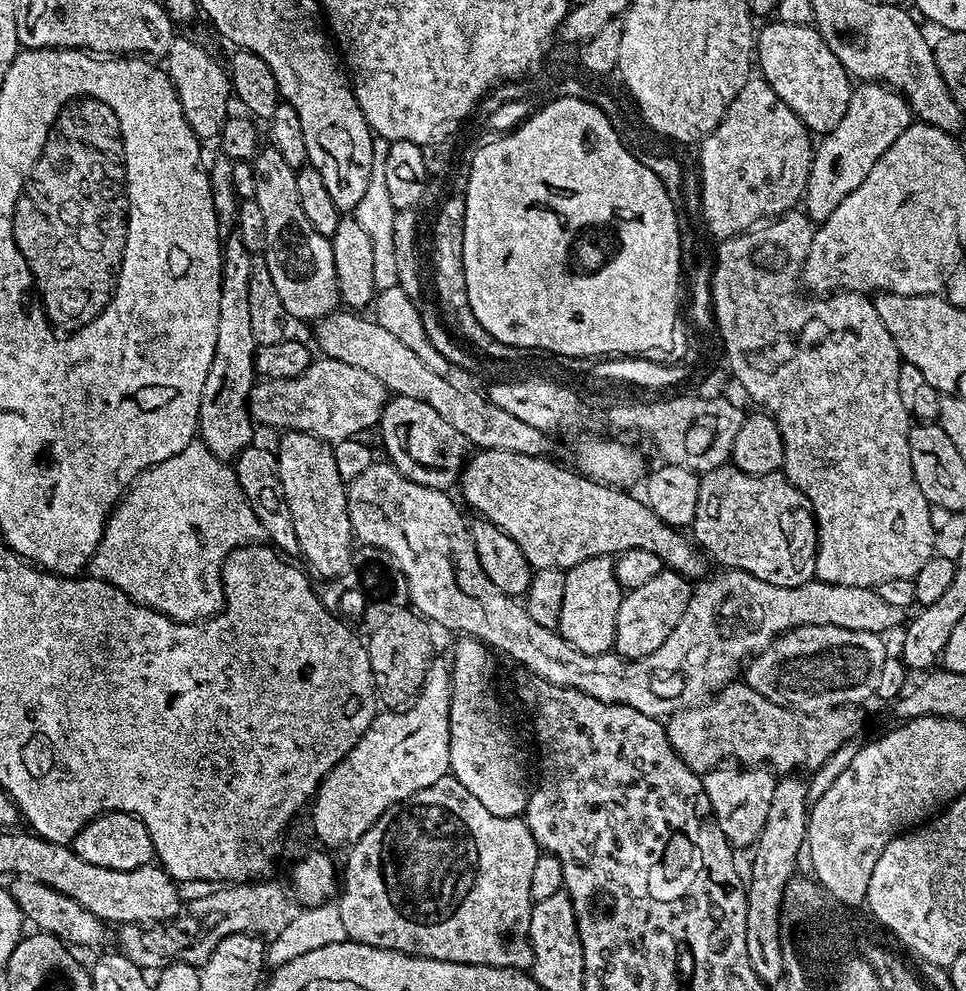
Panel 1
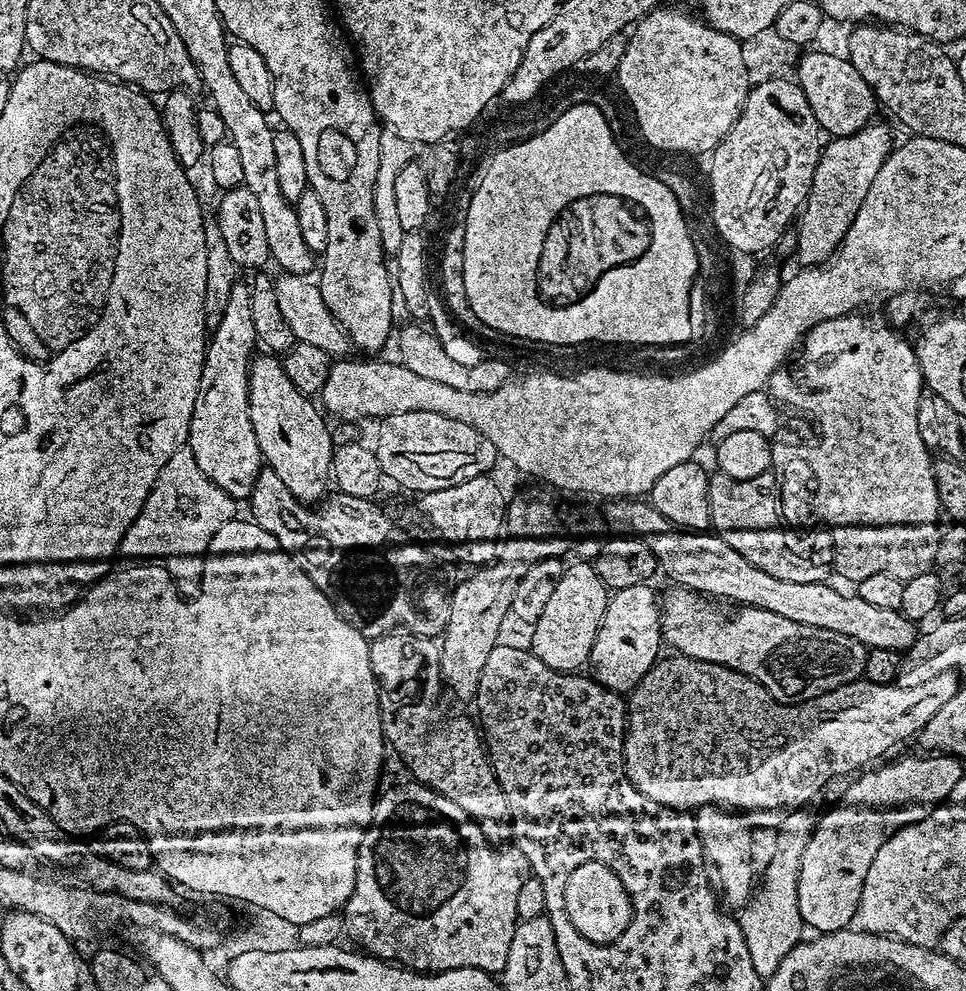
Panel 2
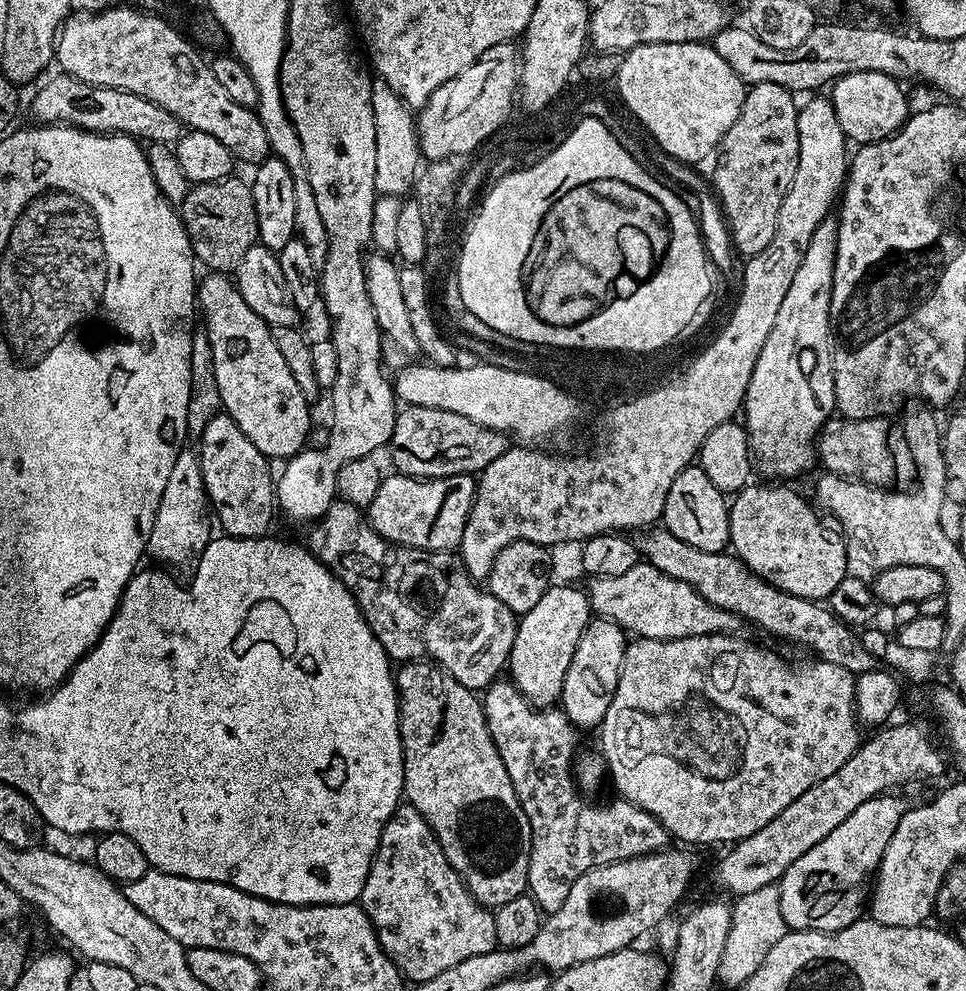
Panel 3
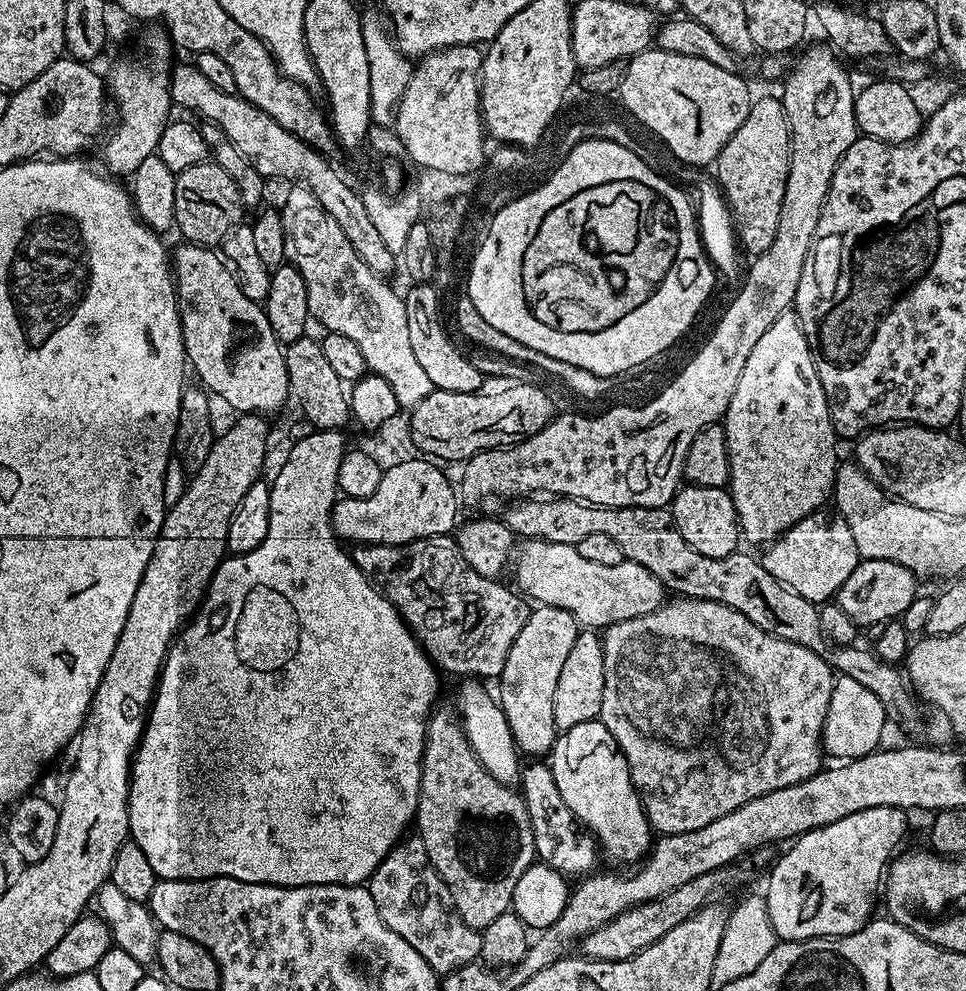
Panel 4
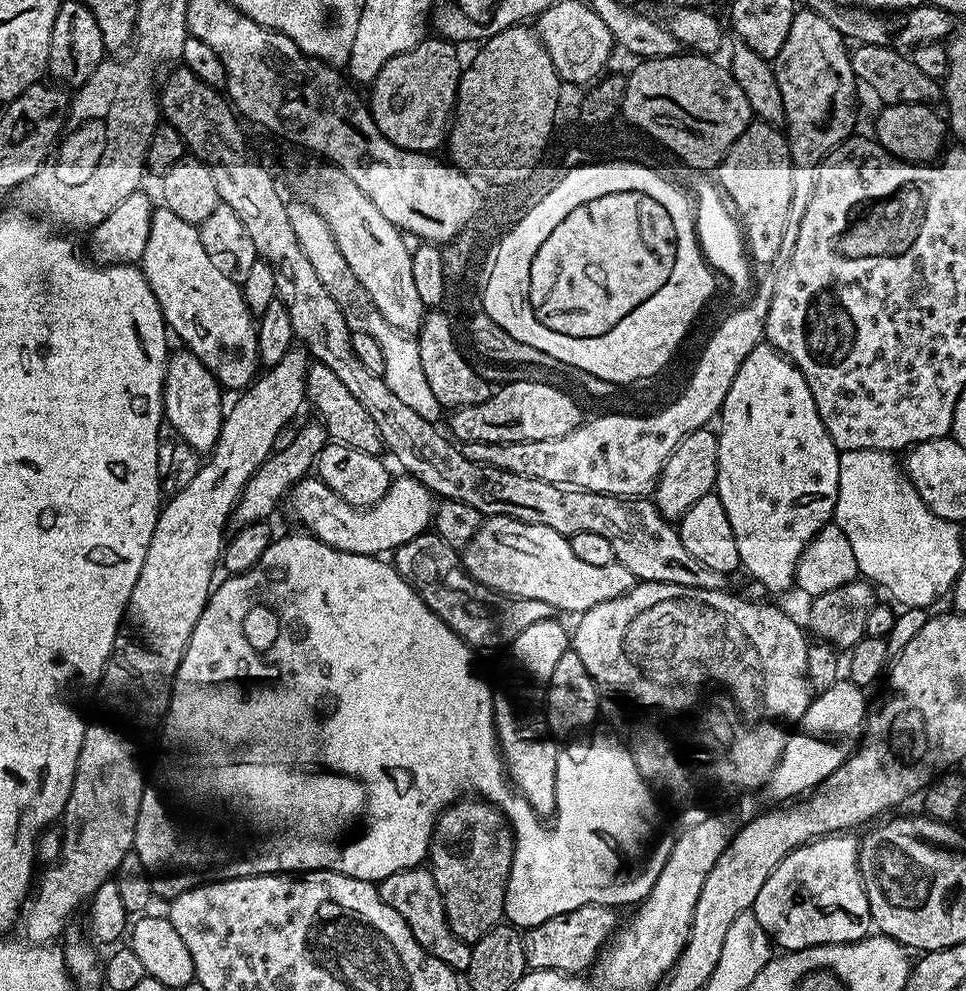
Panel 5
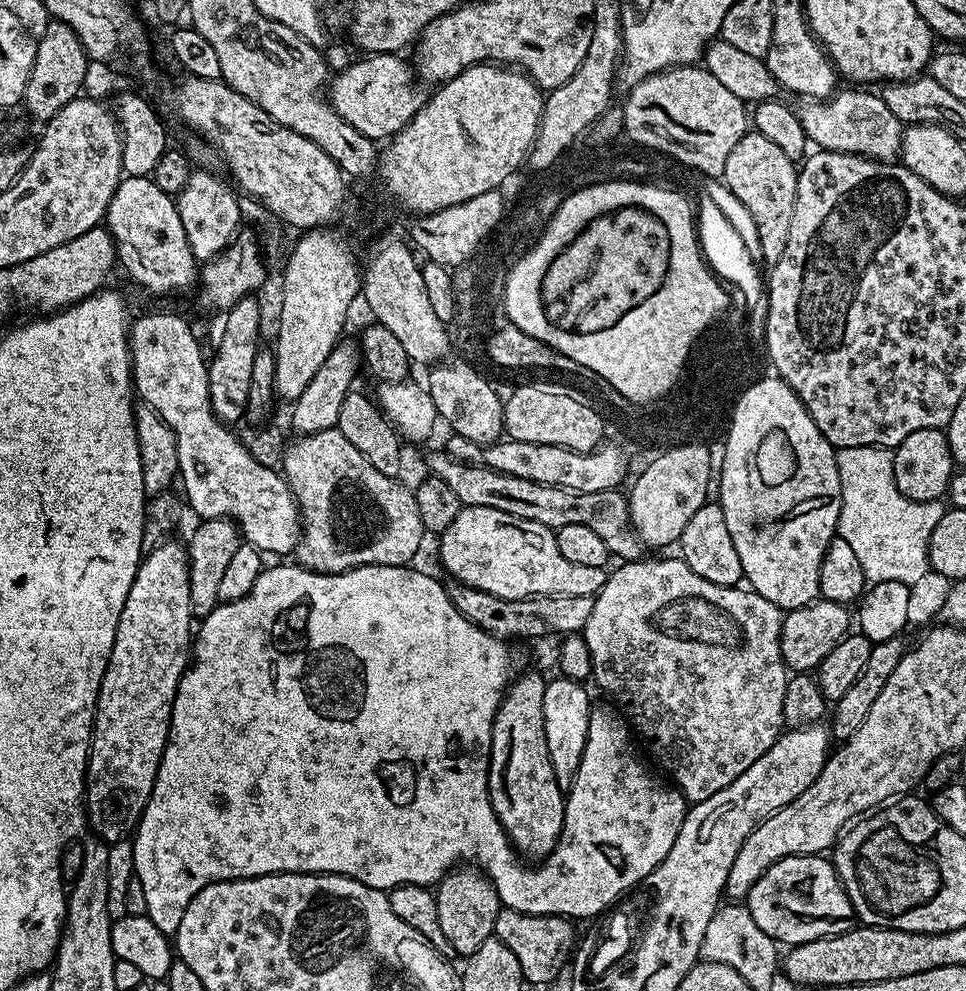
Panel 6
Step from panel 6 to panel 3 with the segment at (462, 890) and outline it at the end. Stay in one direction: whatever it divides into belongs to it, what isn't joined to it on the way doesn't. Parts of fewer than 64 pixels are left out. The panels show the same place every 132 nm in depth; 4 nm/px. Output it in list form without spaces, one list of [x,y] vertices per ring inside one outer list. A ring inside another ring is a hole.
[[[423,659],[401,663],[395,669],[394,679],[396,696],[400,699],[400,737],[402,738],[402,750],[404,751],[404,796],[407,803],[414,805],[418,814],[422,814],[422,818],[426,818],[426,822],[434,830],[450,866],[454,866],[454,870],[460,873],[461,878],[464,879],[464,885],[470,890],[470,894],[475,900],[486,908],[493,910],[501,908],[506,902],[511,902],[512,899],[523,896],[529,891],[531,828],[530,822],[526,818],[526,812],[518,800],[518,794],[515,793],[514,784],[507,773],[507,768],[503,765],[498,746],[494,744],[494,739],[490,736],[481,697],[473,689],[462,686],[462,682],[454,679],[439,664],[425,662]]]

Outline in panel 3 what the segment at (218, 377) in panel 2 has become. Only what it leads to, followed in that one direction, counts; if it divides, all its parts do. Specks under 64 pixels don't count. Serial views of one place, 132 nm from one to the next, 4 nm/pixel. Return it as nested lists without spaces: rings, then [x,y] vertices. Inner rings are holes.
[[[225,414],[210,418],[210,422],[206,424],[206,430],[202,430],[202,434],[200,435],[200,437],[198,437],[198,444],[200,444],[200,448],[198,447],[198,455],[200,457],[200,473],[202,474],[202,478],[204,479],[204,491],[208,494],[210,508],[214,513],[215,519],[216,516],[218,519],[220,519],[219,531],[225,536],[237,536],[238,538],[267,537],[269,535],[268,527],[270,527],[272,524],[272,508],[274,512],[274,505],[277,503],[274,472],[272,476],[272,468],[270,466],[272,464],[270,463],[269,458],[259,452],[258,448],[254,446],[254,442],[250,442],[250,438],[248,438],[246,434],[244,434],[242,430],[239,429],[238,423],[234,422],[234,418]]]

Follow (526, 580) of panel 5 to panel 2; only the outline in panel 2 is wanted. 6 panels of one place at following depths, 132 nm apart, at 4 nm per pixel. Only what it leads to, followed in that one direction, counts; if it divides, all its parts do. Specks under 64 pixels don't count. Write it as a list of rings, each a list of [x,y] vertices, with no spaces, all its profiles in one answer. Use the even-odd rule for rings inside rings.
[[[669,587],[660,605],[660,635],[663,643],[672,647],[673,653],[689,656],[692,660],[714,662],[756,680],[782,704],[805,704],[843,684],[861,679],[868,668],[870,650],[846,634],[834,634],[834,630],[818,630],[818,626],[802,626],[802,622],[790,622],[782,614],[774,614],[761,608],[733,607],[727,612],[723,603],[692,592],[689,588]]]

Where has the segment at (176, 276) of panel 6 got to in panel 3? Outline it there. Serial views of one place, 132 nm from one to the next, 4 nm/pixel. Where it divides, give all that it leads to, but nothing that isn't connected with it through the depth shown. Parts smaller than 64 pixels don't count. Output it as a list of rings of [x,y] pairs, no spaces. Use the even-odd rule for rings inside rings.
[[[208,274],[208,277],[201,279],[198,284],[198,308],[202,313],[202,320],[204,316],[204,324],[202,324],[203,331],[207,332],[210,338],[211,354],[214,355],[214,376],[218,383],[218,392],[221,407],[228,415],[234,418],[234,422],[238,423],[239,429],[242,430],[250,442],[254,442],[260,453],[269,459],[275,460],[275,458],[282,458],[281,460],[289,459],[295,456],[299,451],[301,451],[307,440],[309,439],[310,429],[312,427],[312,419],[310,420],[310,402],[302,394],[302,390],[299,389],[298,382],[294,379],[293,371],[290,370],[290,366],[286,365],[286,360],[282,356],[282,352],[278,350],[277,343],[274,342],[272,337],[272,328],[270,325],[263,320],[258,318],[258,314],[254,314],[254,310],[250,310],[250,306],[246,306],[246,302],[242,299],[242,294],[235,286],[235,283],[227,275],[224,274]]]

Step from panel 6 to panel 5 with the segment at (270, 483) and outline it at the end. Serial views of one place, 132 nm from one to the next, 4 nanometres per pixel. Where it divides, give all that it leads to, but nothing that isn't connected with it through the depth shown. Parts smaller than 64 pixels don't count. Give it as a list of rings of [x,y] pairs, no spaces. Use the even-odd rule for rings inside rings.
[[[173,351],[164,372],[164,418],[167,427],[177,432],[179,439],[199,454],[207,454],[216,445],[224,421],[226,400],[220,397],[222,387],[214,373],[194,353]],[[315,474],[305,476],[292,487],[287,504],[303,531],[317,536],[322,542],[338,550],[363,556],[395,553],[396,549],[410,542],[410,538],[429,531],[434,520],[434,493],[407,474],[400,474],[397,480],[395,477],[389,483],[383,498],[369,508],[356,508],[346,502]]]

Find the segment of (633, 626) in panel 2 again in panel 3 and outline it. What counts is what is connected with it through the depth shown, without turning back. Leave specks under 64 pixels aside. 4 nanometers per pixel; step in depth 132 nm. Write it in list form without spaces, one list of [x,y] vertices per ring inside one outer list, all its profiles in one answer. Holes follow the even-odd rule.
[[[589,619],[582,638],[578,638],[578,650],[574,650],[574,658],[570,658],[570,670],[566,670],[566,682],[562,682],[562,694],[558,701],[569,722],[577,729],[599,729],[606,718],[606,710],[610,710],[610,702],[618,686],[625,647],[626,633],[613,620]]]

